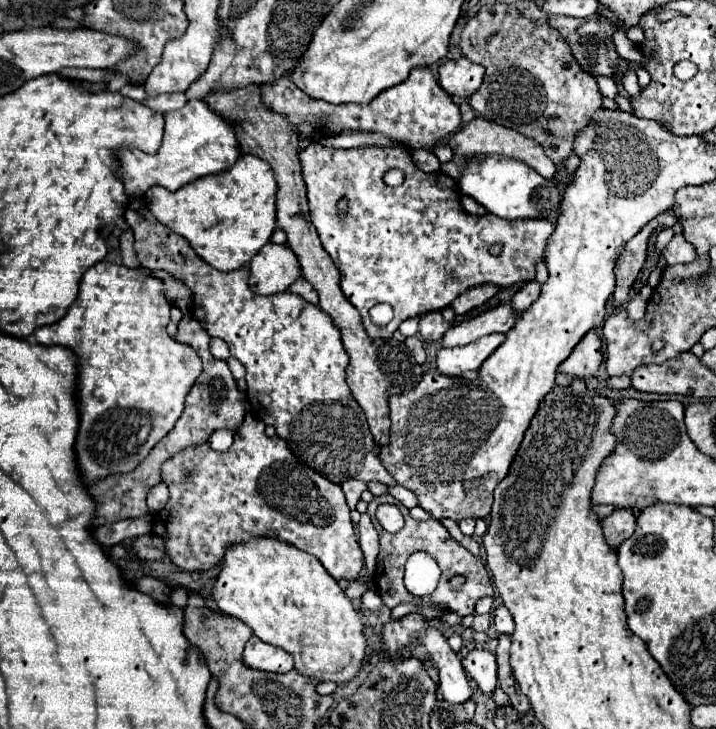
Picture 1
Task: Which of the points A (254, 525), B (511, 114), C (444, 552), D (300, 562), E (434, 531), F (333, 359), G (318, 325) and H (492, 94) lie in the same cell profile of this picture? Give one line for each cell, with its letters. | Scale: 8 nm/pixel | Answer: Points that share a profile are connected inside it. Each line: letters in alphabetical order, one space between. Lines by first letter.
A
B H
C E
D
F G

